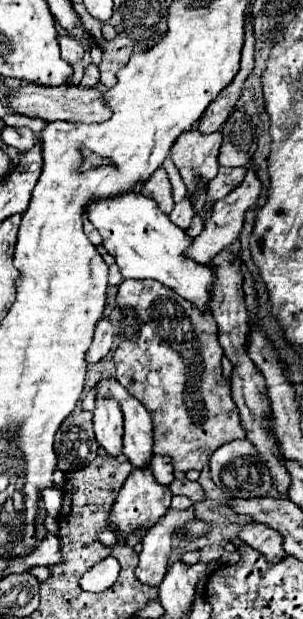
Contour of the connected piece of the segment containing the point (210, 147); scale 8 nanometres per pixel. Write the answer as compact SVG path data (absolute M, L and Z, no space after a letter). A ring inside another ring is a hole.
M194 127L190 133L178 137L172 147L170 159L178 167L182 181L186 185L188 197L194 195L198 183L208 183L218 173L218 149L220 149L222 133L210 133L202 137Z

